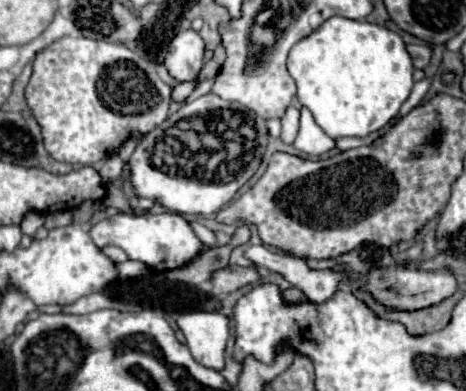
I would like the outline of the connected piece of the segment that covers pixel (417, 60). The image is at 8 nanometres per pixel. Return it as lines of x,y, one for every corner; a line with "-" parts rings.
408,44
406,46
410,58
412,58
412,64
420,70
424,70
428,64
430,64
430,58
432,58
432,48
428,44

